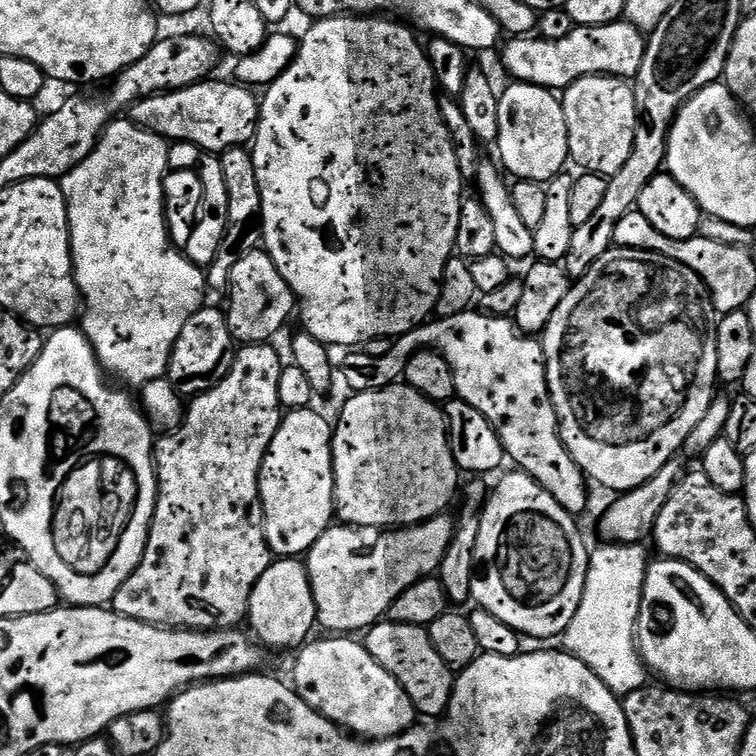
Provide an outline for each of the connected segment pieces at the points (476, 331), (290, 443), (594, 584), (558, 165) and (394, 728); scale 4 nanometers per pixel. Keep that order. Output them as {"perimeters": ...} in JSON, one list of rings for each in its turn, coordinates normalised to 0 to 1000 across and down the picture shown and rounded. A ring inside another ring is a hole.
{"perimeters":[[[[620,410],[599,418],[582,418],[542,437],[537,442],[519,450],[516,464],[505,474],[489,474],[480,463],[466,463],[459,467],[455,483],[448,483],[447,492],[455,496],[458,507],[466,512],[467,520],[499,519],[517,508],[533,504],[534,491],[549,466],[570,463],[579,467],[595,484],[601,495],[603,524],[615,529],[659,574],[667,591],[667,602],[673,610],[679,608],[681,618],[696,628],[704,630],[743,668],[757,683],[766,684],[767,677],[778,672],[778,646],[770,620],[762,615],[757,602],[741,578],[741,554],[730,536],[722,505],[720,488],[720,458],[708,443],[693,443],[671,417],[652,415],[644,410]]],[[[413,537],[389,540],[372,554],[368,569],[352,595],[349,610],[344,618],[344,663],[347,664],[347,675],[349,676],[349,705],[352,706],[354,725],[360,729],[361,737],[365,738],[401,737],[413,726],[415,717],[421,717],[421,712],[426,712],[426,706],[431,706],[431,701],[440,697],[442,693],[442,679],[444,676],[444,660],[442,659],[442,616],[439,615],[439,574],[442,566],[437,556],[433,556],[426,546],[417,545],[415,541],[417,538]]],[[[802,717],[795,721],[779,731],[770,796],[765,796],[765,808],[746,835],[743,857],[780,881],[808,915],[824,923],[854,905],[854,882],[843,857],[841,825],[860,735],[848,718],[821,721]]],[[[677,108],[673,112],[668,122],[663,120],[660,123],[659,183],[653,192],[655,200],[661,200],[663,213],[660,212],[660,216],[673,234],[683,238],[704,238],[709,243],[720,243],[742,231],[747,226],[746,216],[750,218],[754,212],[746,139],[742,128],[734,120],[718,116],[717,114],[689,111],[687,108]]],[[[450,839],[429,845],[434,847],[414,845],[390,864],[393,868],[386,878],[386,899],[384,898],[385,909],[390,910],[392,917],[417,942],[426,944],[448,963],[459,966],[467,975],[480,976],[483,980],[509,979],[525,974],[538,968],[552,956],[553,943],[542,929],[537,913],[532,913],[532,907],[526,907],[526,902],[521,902],[521,897],[516,897],[516,892],[511,892],[511,886],[505,886],[500,876],[495,876],[495,870],[489,870],[489,865],[475,845],[456,844]]]]}

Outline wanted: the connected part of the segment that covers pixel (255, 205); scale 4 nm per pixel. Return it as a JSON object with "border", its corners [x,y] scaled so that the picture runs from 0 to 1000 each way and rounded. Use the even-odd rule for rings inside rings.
{"border":[[[327,194],[306,196],[290,202],[294,229],[298,231],[299,254],[303,258],[303,288],[287,339],[272,354],[272,376],[276,382],[295,382],[302,374],[302,364],[312,344],[335,332],[345,321],[347,303],[344,299],[344,258],[341,257],[341,235],[336,230],[333,202]]]}

